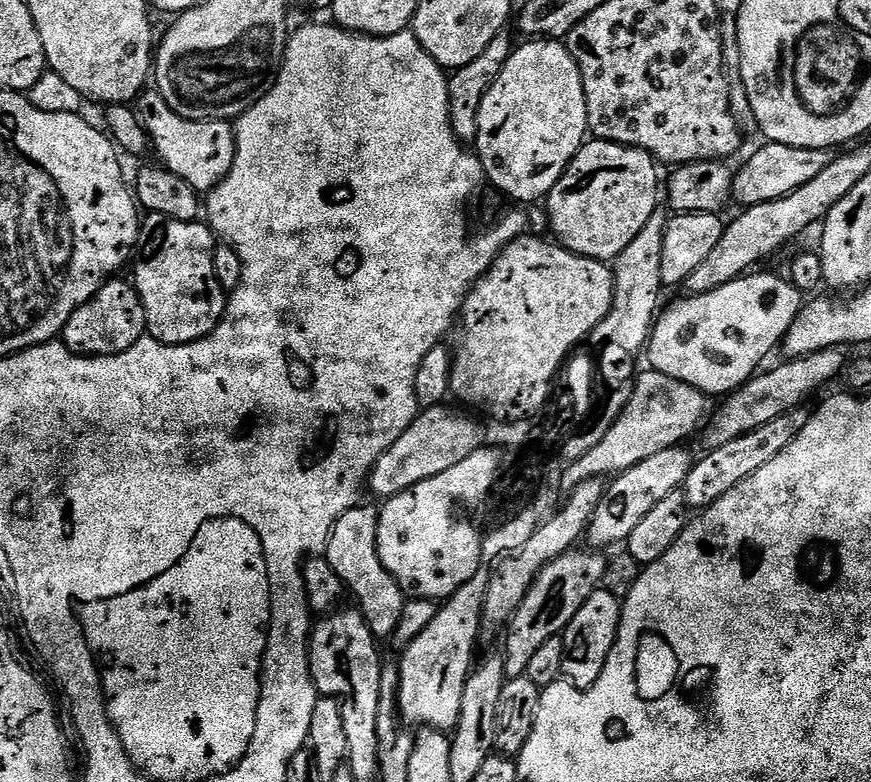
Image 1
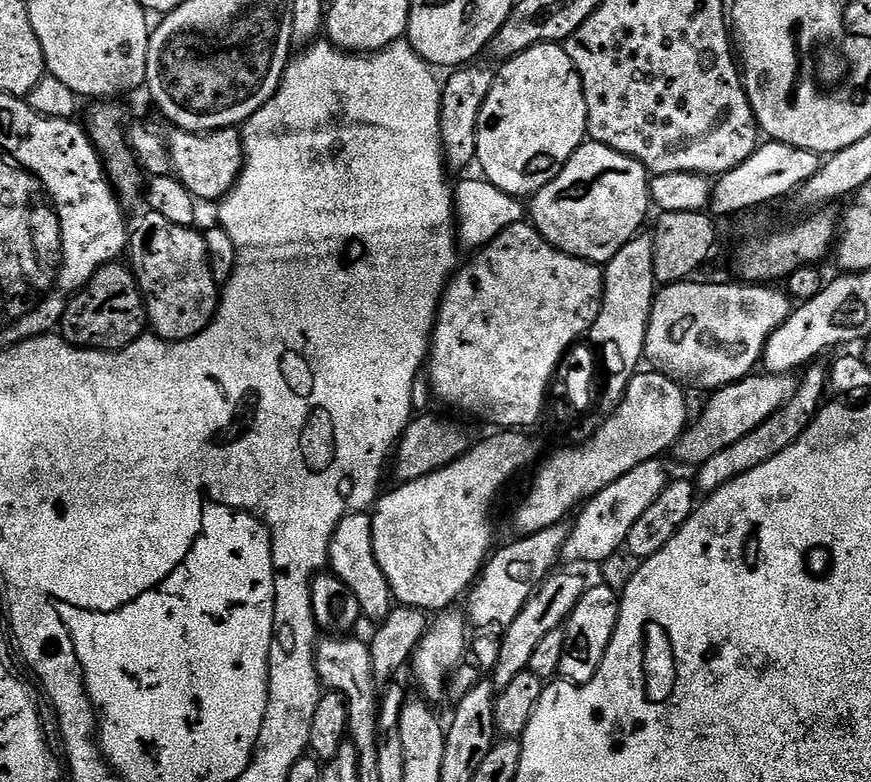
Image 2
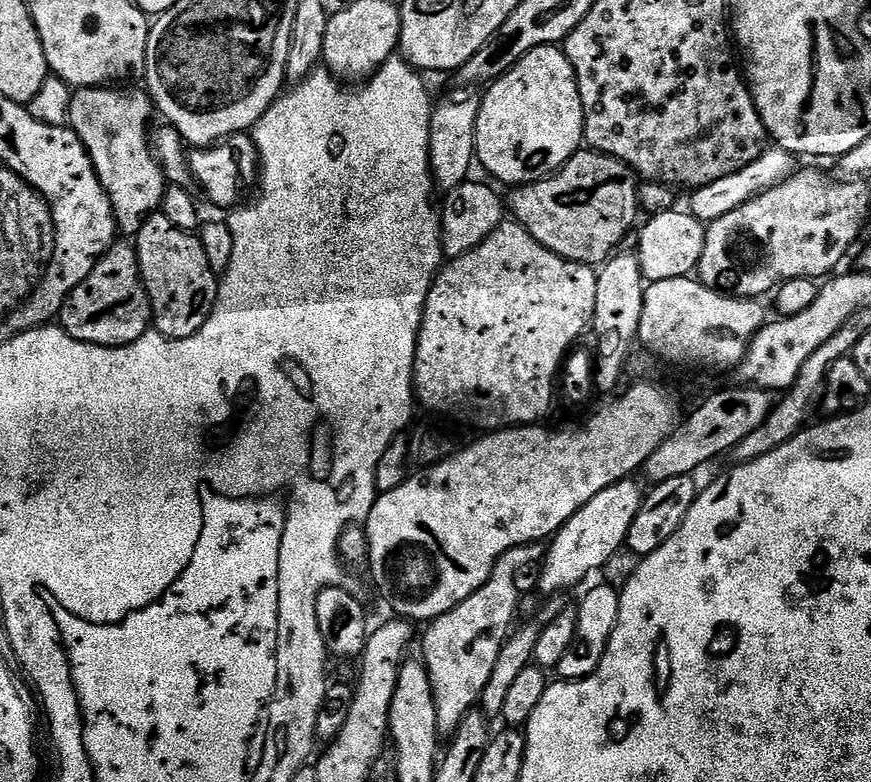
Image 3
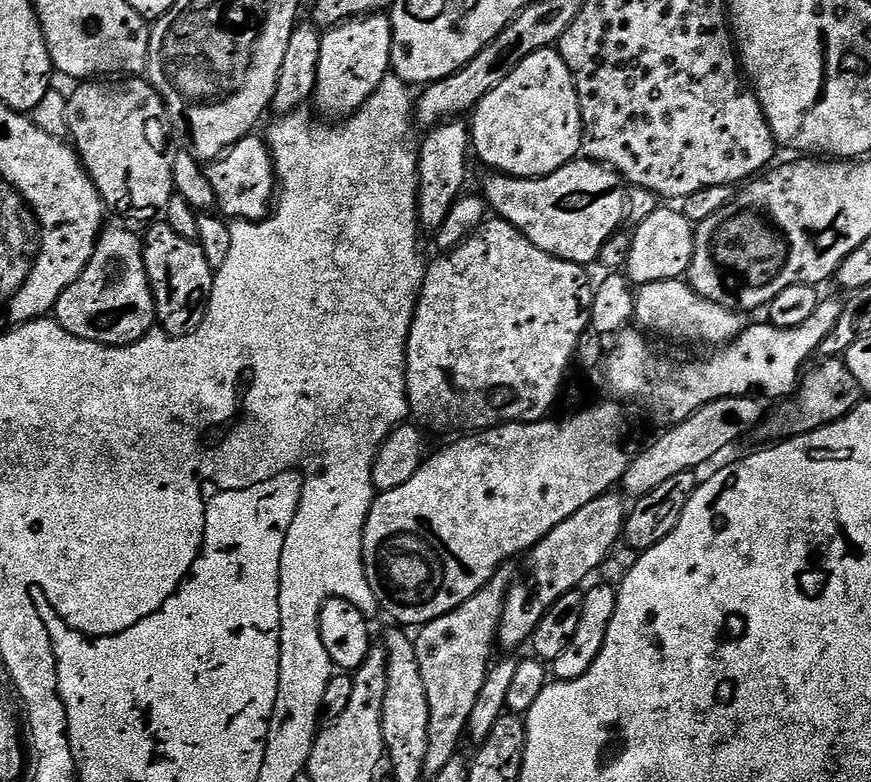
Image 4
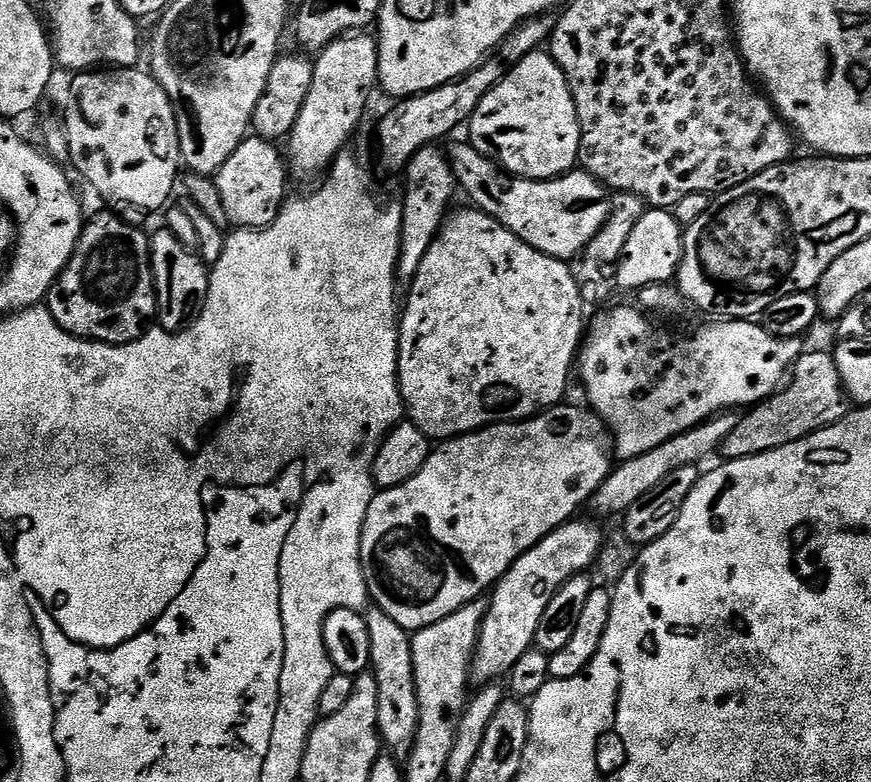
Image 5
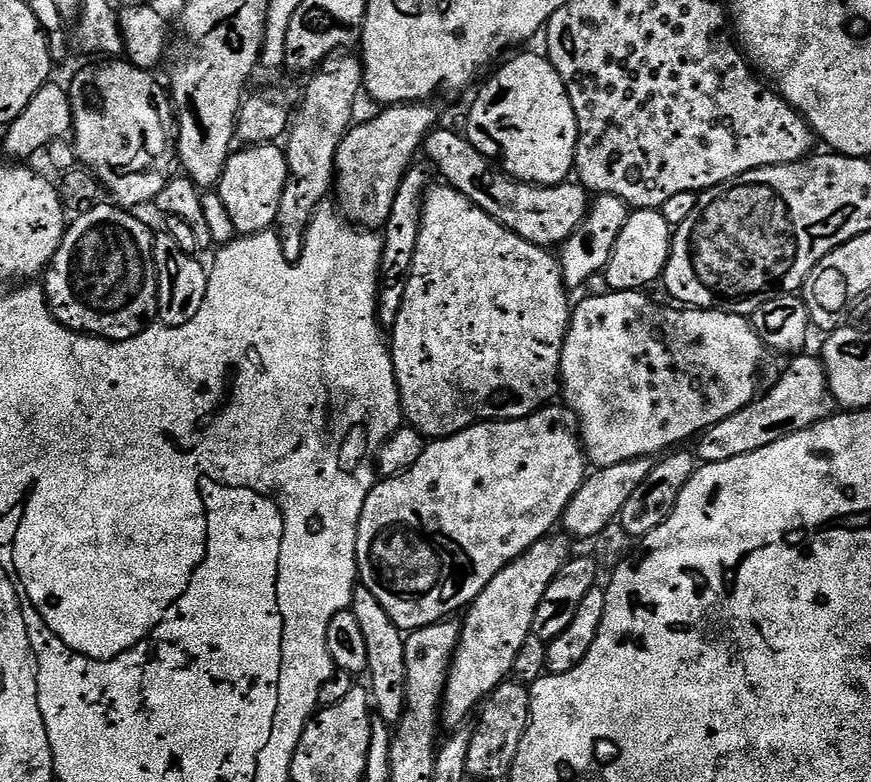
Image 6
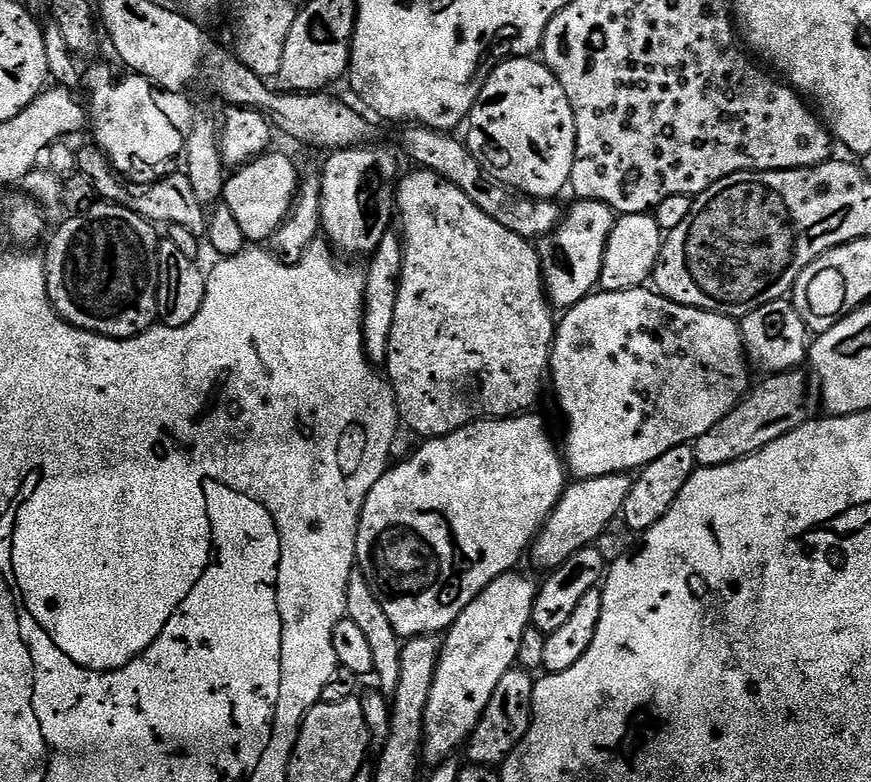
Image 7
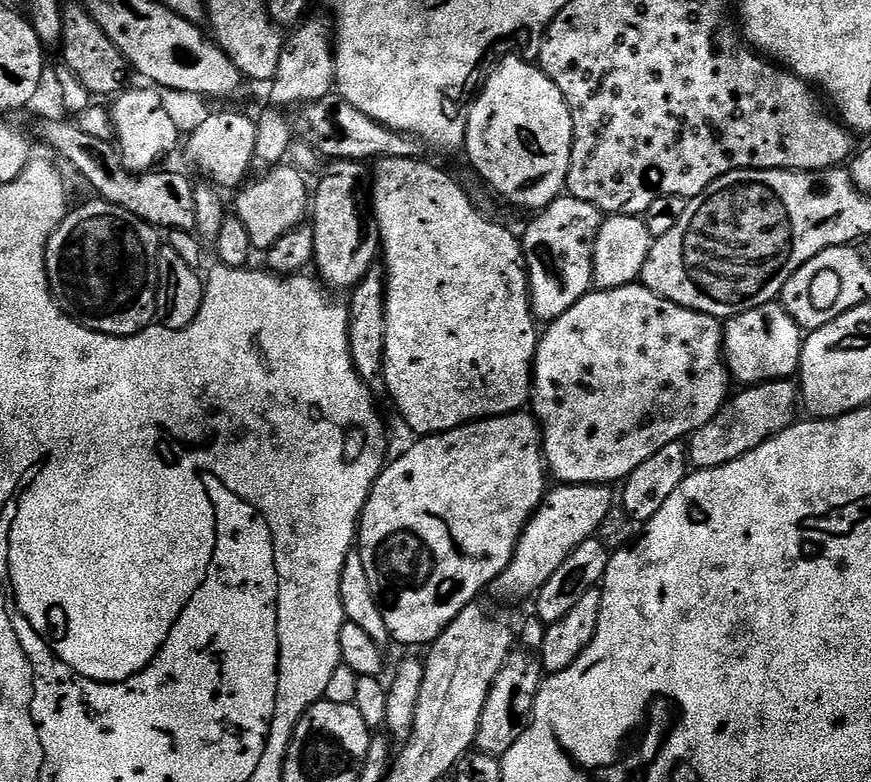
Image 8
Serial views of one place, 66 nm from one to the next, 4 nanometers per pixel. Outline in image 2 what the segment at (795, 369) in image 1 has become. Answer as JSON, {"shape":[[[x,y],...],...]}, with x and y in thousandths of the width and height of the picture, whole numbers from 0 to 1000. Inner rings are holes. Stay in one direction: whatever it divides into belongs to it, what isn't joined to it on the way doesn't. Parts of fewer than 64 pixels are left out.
{"shape":[[[865,478],[855,481],[845,491],[816,503],[817,513],[808,522],[804,533],[796,536],[776,564],[774,582],[785,593],[803,596],[811,591],[811,586],[820,586],[824,575],[834,575],[834,570],[843,570],[843,565],[856,560],[861,550],[870,550],[884,529],[889,529],[914,503],[915,482],[909,478],[887,481],[885,478]]]}

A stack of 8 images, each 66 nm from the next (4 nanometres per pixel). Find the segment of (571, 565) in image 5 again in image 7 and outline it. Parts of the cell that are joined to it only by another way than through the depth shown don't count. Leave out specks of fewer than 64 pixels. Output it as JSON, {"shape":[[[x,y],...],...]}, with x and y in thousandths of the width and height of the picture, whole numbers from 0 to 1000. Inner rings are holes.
{"shape":[[[597,729],[576,734],[567,739],[563,749],[555,752],[509,809],[503,852],[498,857],[498,872],[494,877],[487,914],[485,972],[488,978],[503,978],[522,968],[522,962],[534,955],[576,862],[592,849],[599,811],[611,795],[617,756],[617,743],[600,737]]]}

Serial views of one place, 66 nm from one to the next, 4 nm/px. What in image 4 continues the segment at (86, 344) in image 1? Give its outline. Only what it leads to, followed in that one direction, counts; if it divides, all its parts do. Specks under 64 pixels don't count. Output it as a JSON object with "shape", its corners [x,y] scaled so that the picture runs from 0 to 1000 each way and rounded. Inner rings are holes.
{"shape":[[[121,290],[110,306],[108,322],[94,350],[67,381],[62,395],[62,408],[80,427],[95,435],[107,435],[122,440],[126,445],[139,445],[146,440],[158,437],[163,431],[176,423],[179,408],[179,387],[175,380],[175,367],[165,339],[165,313],[160,301],[155,302],[153,293]]]}

